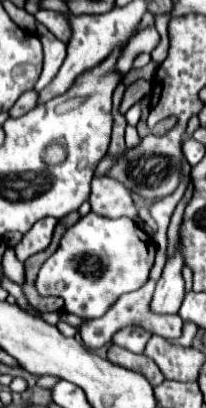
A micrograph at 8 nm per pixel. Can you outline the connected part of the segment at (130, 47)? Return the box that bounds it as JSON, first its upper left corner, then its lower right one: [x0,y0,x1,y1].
[116,26,160,76]

